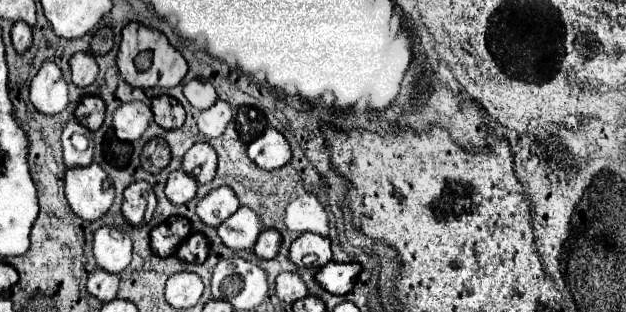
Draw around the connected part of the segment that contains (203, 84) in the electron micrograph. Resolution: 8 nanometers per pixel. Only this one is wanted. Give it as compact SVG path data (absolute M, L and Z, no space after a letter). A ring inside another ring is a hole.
M192 79L192 81L188 81L184 85L184 97L198 111L204 111L204 109L212 107L216 103L216 99L218 99L214 85L210 81L204 81L204 79Z

